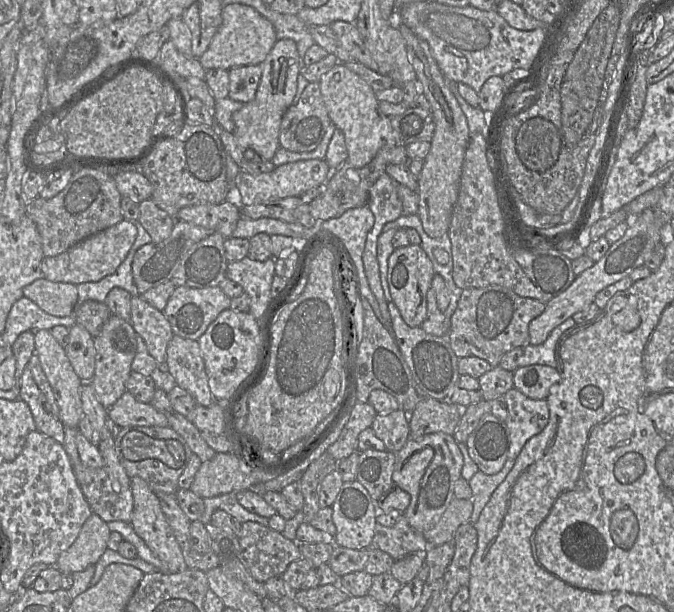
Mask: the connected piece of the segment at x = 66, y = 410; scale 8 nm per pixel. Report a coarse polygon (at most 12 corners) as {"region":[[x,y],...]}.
{"region":[[49,330],[34,332],[35,354],[64,426],[84,415],[83,383]]}

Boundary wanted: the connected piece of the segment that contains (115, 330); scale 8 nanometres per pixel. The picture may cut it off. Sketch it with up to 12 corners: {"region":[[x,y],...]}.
{"region":[[110,315],[94,337],[89,382],[109,409],[137,352],[130,322]]}

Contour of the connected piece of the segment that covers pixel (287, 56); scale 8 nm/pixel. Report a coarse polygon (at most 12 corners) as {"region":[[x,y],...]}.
{"region":[[277,40],[258,65],[255,98],[233,113],[241,147],[271,161],[297,91],[296,42]]}

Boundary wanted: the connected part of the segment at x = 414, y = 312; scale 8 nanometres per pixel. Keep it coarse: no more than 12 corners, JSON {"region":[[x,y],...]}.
{"region":[[421,245],[388,259],[392,301],[410,327],[421,327],[435,275]]}

